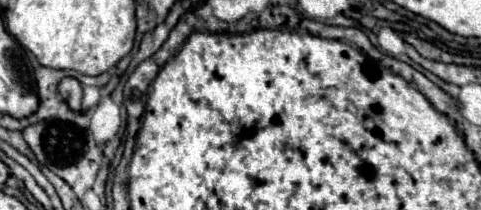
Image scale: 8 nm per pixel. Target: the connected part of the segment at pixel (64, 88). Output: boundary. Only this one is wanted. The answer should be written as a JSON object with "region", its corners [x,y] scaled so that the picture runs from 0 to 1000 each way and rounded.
{"region":[[[131,371],[123,390],[123,448],[131,476],[143,495],[148,524],[164,533],[168,524],[168,476],[173,476],[173,410],[160,371]]]}

